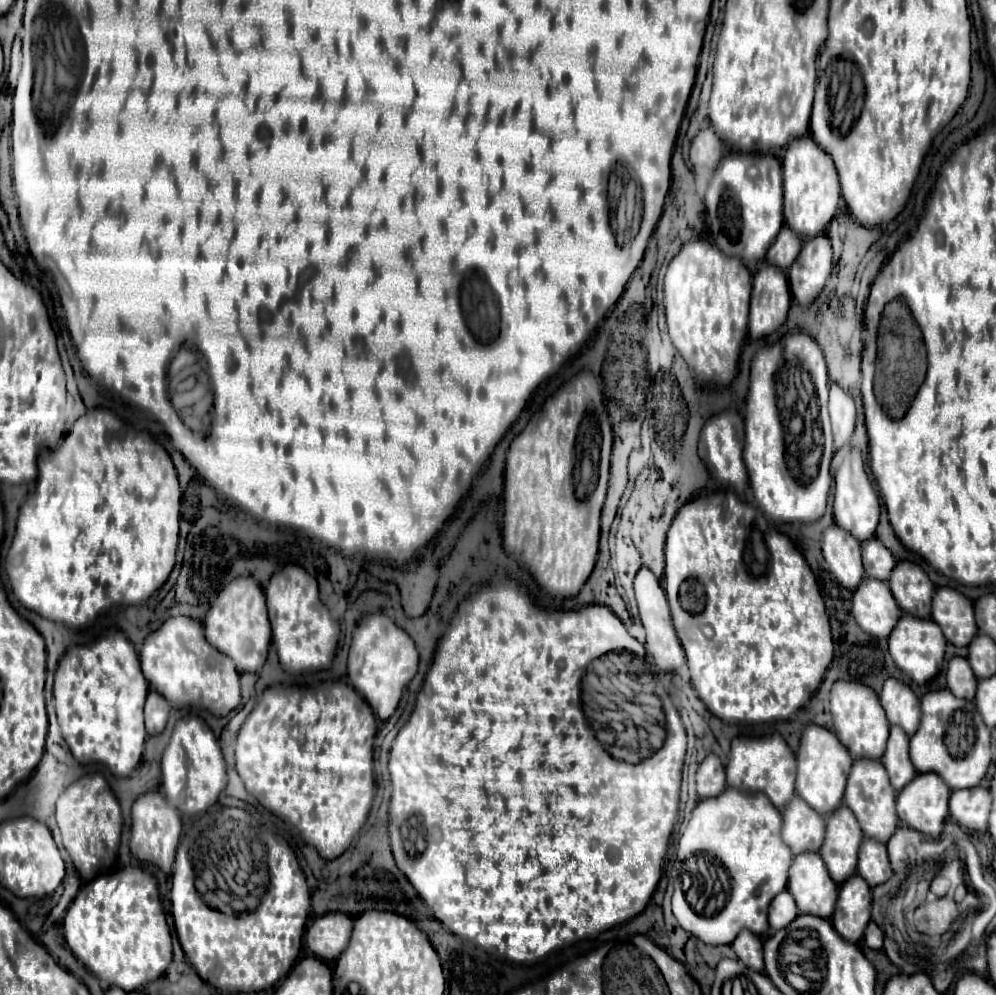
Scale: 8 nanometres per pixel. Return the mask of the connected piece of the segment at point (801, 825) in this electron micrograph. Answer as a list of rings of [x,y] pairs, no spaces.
[[[794,797],[790,807],[784,807],[782,821],[782,841],[792,849],[794,855],[820,849],[826,823],[816,811],[810,811],[802,799]]]

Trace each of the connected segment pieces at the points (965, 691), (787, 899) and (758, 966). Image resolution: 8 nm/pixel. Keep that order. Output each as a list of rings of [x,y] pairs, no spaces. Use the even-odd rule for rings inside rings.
[[[954,657],[948,663],[948,689],[958,697],[972,701],[976,695],[976,677],[964,657]]]
[[[782,891],[774,897],[774,901],[770,903],[770,911],[768,911],[768,919],[770,919],[770,927],[774,931],[786,927],[790,921],[794,921],[798,915],[798,907],[794,903],[794,897],[788,891]]]
[[[740,931],[732,943],[732,949],[736,951],[738,959],[746,967],[750,967],[758,973],[764,971],[764,967],[762,967],[762,941],[758,935],[754,935],[750,931]]]

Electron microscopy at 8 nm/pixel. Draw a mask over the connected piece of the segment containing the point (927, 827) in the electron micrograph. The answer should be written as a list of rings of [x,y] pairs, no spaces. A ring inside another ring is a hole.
[[[916,775],[914,783],[898,793],[898,817],[906,827],[936,839],[948,819],[948,799],[950,789],[938,775]]]

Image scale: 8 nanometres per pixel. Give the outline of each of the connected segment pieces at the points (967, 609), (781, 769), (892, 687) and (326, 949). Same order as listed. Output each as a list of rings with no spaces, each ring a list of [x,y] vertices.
[[[950,587],[936,589],[932,601],[932,621],[940,625],[948,643],[956,647],[966,647],[978,633],[972,601]]]
[[[780,733],[768,739],[740,739],[732,741],[730,761],[726,767],[728,787],[736,787],[746,793],[764,793],[776,809],[782,809],[794,795],[796,759]]]
[[[886,679],[884,689],[880,693],[880,703],[886,711],[890,725],[898,725],[906,731],[906,735],[914,735],[920,719],[920,701],[912,693],[912,689],[896,679]]]
[[[328,913],[318,917],[306,931],[306,945],[316,959],[330,963],[346,949],[352,933],[352,919],[348,915]]]

